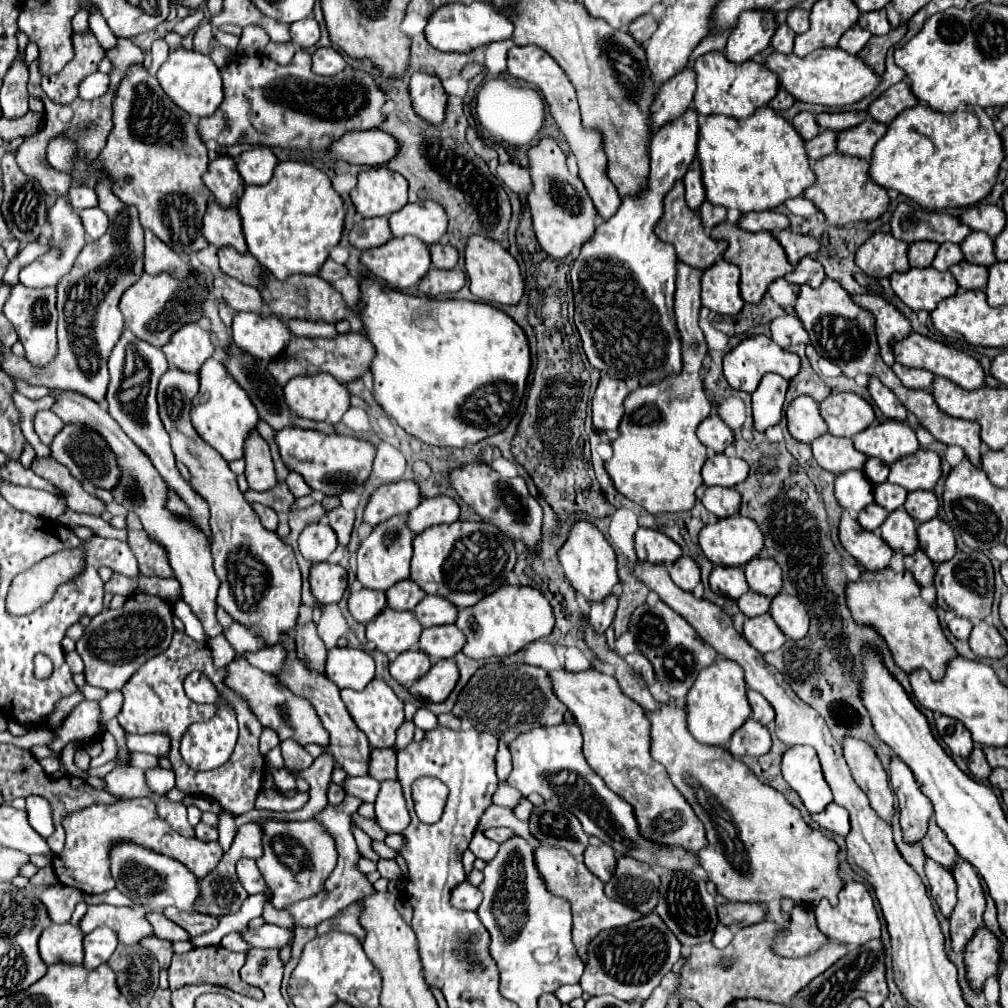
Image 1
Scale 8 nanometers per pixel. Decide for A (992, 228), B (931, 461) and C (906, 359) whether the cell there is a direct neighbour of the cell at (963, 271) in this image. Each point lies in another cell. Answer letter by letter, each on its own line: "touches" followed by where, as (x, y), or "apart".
A: apart
B: apart
C: apart

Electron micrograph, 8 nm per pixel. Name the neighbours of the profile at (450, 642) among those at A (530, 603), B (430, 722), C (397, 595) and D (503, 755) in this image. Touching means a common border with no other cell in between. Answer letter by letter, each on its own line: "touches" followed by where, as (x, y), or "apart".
A: touches (462, 633)
B: apart
C: apart
D: apart

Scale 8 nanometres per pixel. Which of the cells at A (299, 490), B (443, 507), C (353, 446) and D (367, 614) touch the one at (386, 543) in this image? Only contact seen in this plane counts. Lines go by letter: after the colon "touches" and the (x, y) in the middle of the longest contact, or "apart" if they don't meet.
A: apart
B: touches (408, 526)
C: apart
D: touches (373, 589)

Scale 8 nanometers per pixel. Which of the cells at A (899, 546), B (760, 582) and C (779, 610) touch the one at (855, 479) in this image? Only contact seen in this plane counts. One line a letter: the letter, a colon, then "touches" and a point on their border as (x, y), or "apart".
A: apart
B: apart
C: apart

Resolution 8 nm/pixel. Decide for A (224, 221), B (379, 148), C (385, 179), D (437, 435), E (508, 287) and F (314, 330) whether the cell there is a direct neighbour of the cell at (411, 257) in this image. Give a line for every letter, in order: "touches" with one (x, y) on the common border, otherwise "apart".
A: apart
B: apart
C: apart
D: touches (386, 284)
E: apart
F: apart

